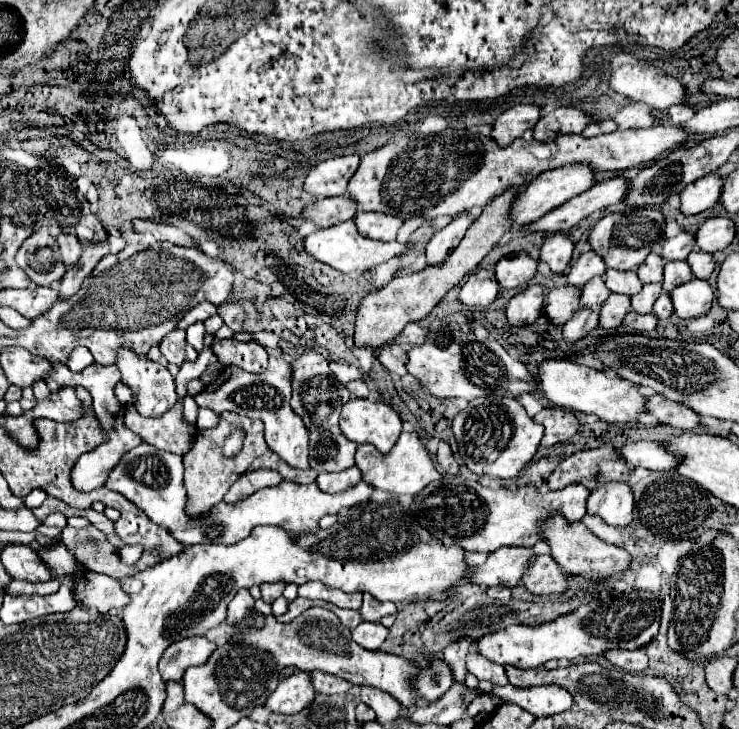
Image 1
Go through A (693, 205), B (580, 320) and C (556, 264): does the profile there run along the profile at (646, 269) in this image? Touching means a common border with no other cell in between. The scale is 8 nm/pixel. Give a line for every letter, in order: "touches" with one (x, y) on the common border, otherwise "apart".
A: apart
B: apart
C: apart

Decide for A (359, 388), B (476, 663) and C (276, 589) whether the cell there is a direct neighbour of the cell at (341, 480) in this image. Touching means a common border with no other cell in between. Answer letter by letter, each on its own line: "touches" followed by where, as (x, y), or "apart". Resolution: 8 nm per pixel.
A: apart
B: apart
C: apart

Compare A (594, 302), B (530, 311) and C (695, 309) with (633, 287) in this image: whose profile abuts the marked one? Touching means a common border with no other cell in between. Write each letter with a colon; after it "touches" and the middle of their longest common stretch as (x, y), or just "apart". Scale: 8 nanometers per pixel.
A: touches (606, 285)
B: apart
C: apart

